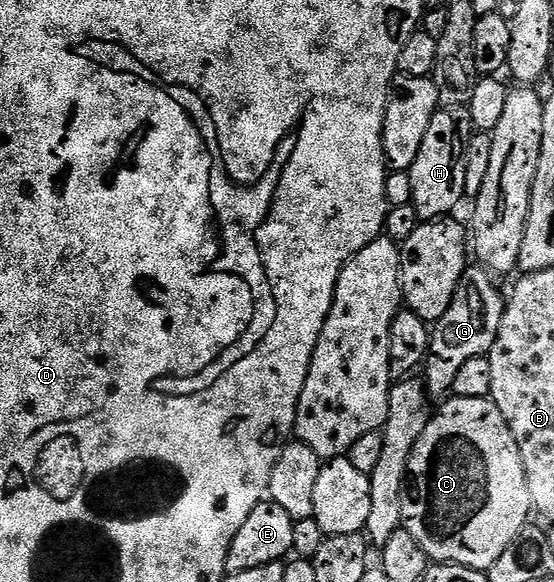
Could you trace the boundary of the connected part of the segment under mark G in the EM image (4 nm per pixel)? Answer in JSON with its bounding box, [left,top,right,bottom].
[422,276,506,397]

